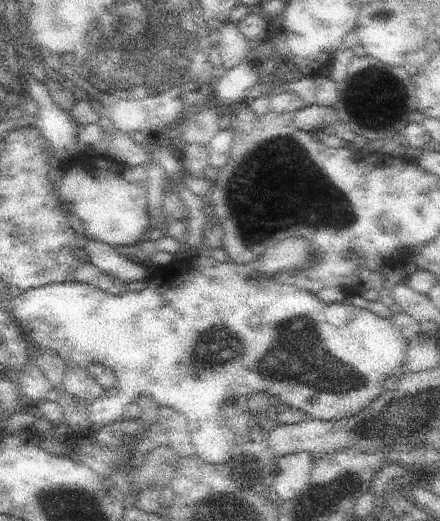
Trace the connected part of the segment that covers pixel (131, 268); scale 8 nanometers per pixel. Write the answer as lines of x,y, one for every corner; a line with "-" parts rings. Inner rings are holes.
88,239
83,247
87,250
89,262
104,273
122,278
127,284
133,280
147,280
149,269
141,262
136,263
121,256
113,245
95,239

